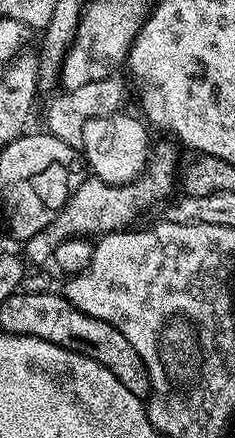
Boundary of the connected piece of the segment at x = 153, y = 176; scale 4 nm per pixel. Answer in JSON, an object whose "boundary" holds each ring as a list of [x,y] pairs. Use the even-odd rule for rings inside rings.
{"boundary":[[[172,141],[167,142],[160,144],[157,142],[151,148],[146,170],[131,183],[108,184],[95,177],[88,177],[85,183],[77,182],[58,217],[54,217],[54,221],[50,221],[50,225],[46,225],[42,233],[34,233],[34,237],[23,240],[23,258],[29,264],[32,262],[34,266],[40,267],[44,262],[47,264],[51,260],[53,249],[62,245],[62,241],[73,237],[99,237],[110,231],[123,231],[131,228],[135,224],[132,222],[143,211],[156,206],[159,208],[169,198],[167,195],[171,193],[172,186],[176,187],[178,183],[177,144]]]}

